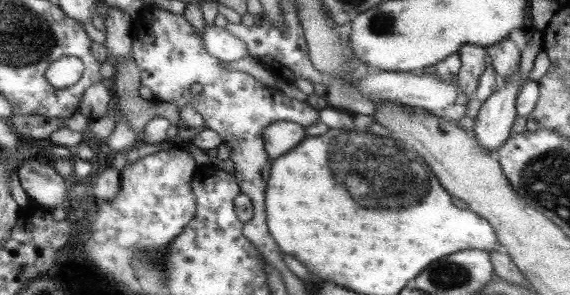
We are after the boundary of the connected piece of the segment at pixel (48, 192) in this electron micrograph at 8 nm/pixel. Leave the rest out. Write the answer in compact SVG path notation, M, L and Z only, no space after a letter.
M28 159L17 174L24 193L40 206L54 208L68 202L65 179L47 162Z

